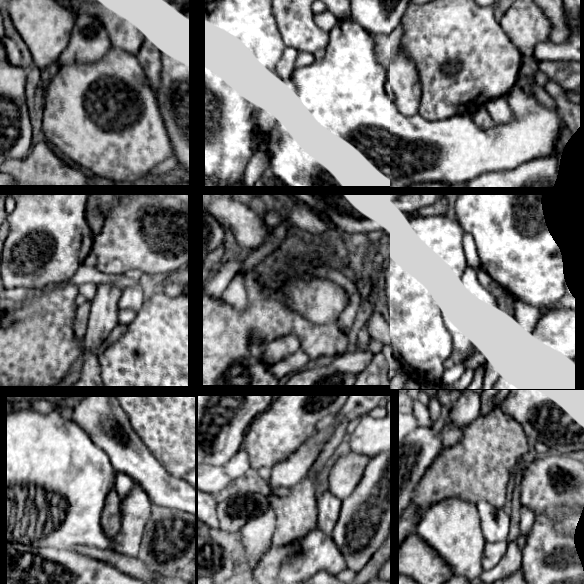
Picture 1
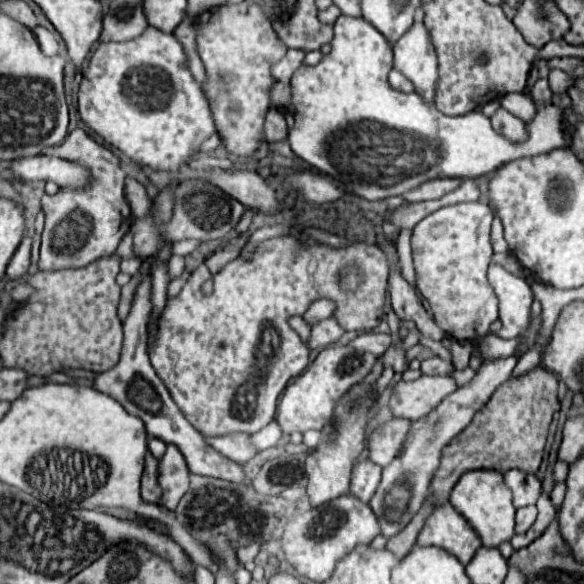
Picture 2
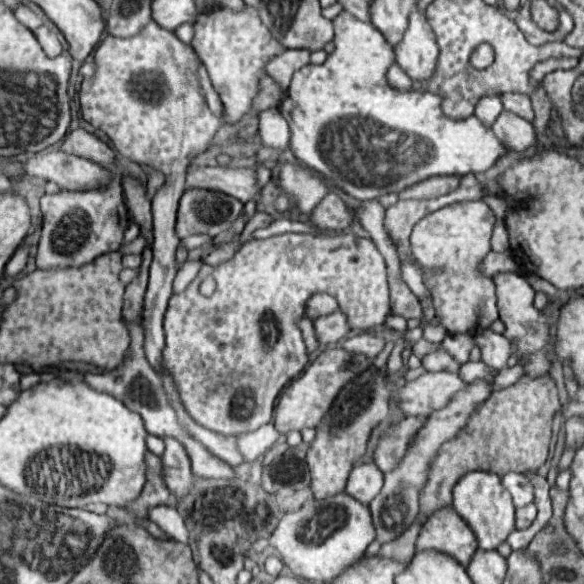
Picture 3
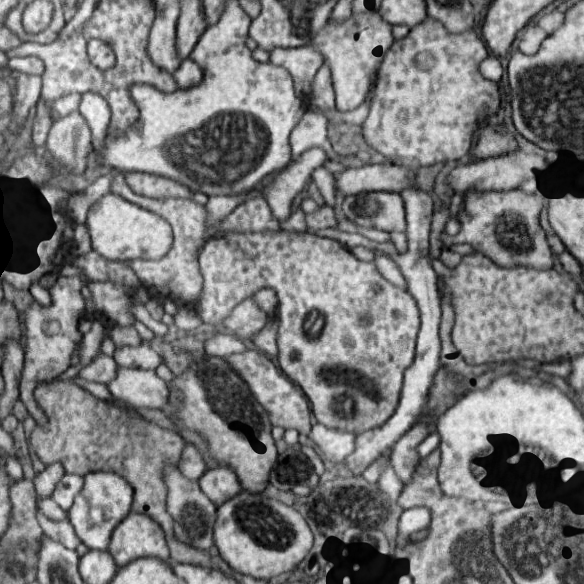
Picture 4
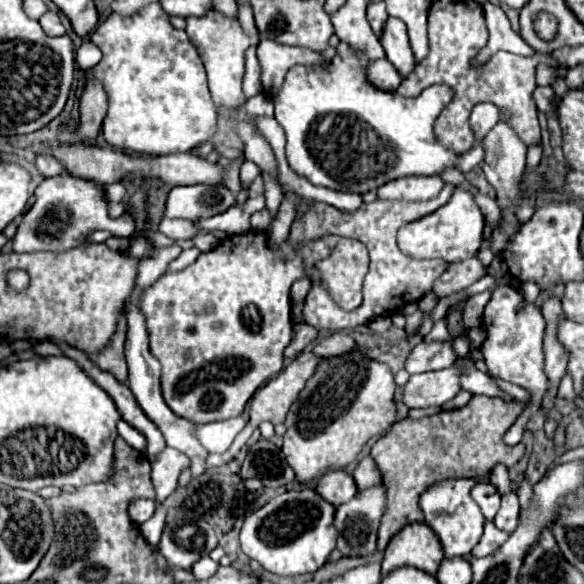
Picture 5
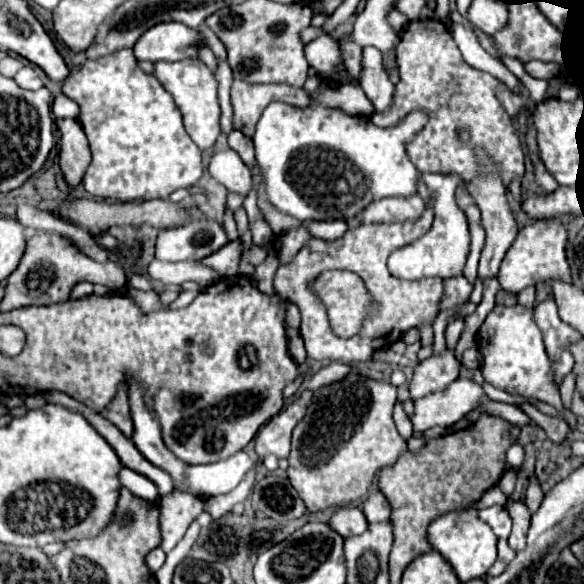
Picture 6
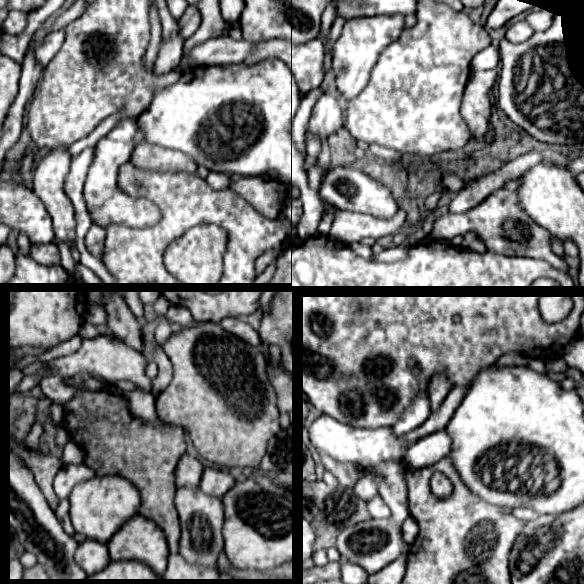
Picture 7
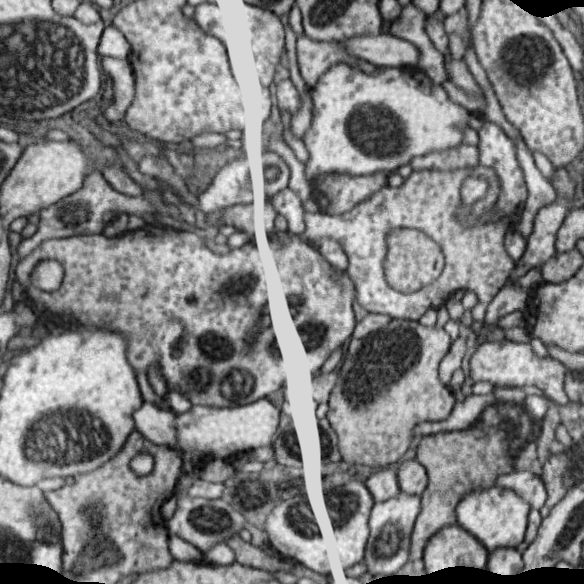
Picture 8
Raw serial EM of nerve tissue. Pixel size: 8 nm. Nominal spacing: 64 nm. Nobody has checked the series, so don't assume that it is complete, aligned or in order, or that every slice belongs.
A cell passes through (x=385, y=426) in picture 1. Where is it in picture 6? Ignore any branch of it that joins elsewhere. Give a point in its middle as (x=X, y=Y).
(x=442, y=409)

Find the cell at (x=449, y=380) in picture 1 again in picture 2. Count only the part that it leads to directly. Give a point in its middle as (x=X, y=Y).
(x=515, y=295)

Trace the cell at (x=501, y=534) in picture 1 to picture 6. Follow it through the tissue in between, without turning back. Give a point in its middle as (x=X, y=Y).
(x=499, y=518)

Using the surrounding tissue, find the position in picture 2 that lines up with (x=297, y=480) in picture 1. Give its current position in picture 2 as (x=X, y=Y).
(x=333, y=446)

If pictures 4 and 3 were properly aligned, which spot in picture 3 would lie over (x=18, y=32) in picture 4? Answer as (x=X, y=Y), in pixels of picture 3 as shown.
(x=565, y=32)

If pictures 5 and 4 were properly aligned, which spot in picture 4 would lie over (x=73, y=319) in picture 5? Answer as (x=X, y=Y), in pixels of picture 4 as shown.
(x=491, y=333)

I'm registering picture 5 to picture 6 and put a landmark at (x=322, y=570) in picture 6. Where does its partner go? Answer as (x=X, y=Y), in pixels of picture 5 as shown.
(x=308, y=536)

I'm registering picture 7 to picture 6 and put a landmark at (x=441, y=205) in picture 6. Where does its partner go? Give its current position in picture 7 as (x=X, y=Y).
(x=111, y=160)

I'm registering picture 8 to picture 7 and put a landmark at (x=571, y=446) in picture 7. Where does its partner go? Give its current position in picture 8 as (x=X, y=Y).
(x=17, y=413)

